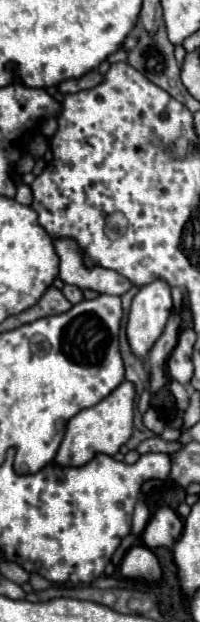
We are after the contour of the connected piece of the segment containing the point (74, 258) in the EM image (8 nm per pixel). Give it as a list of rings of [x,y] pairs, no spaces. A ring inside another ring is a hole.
[[[53,241],[53,243],[61,259],[59,279],[63,283],[109,295],[123,295],[133,287],[133,283],[127,277],[119,275],[117,271],[101,267],[87,269],[85,263],[81,261],[81,251],[77,249],[77,245],[73,245],[73,241]]]

